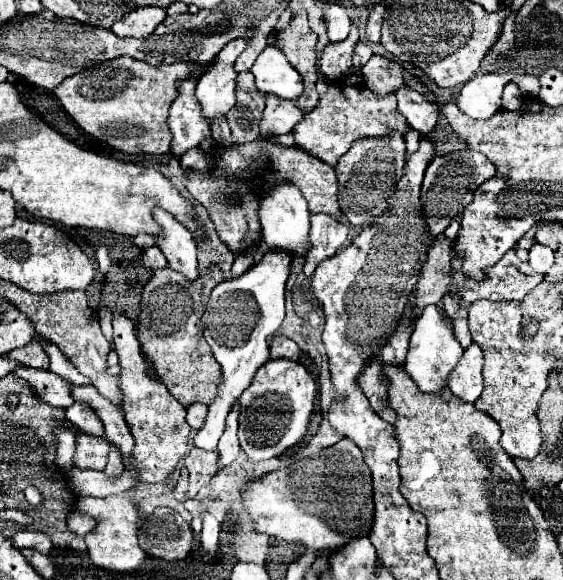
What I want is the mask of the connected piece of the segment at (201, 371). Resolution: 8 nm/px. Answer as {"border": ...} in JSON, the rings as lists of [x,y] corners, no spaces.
{"border":[[[210,265],[208,271],[196,281],[186,281],[182,273],[164,267],[156,269],[152,279],[142,289],[138,341],[142,345],[142,351],[152,359],[166,389],[184,407],[196,401],[210,405],[210,401],[214,401],[214,393],[218,393],[218,381],[222,379],[222,371],[212,355],[210,345],[202,335],[202,313],[208,295],[216,287],[216,283],[224,279],[224,271],[218,265]]]}

